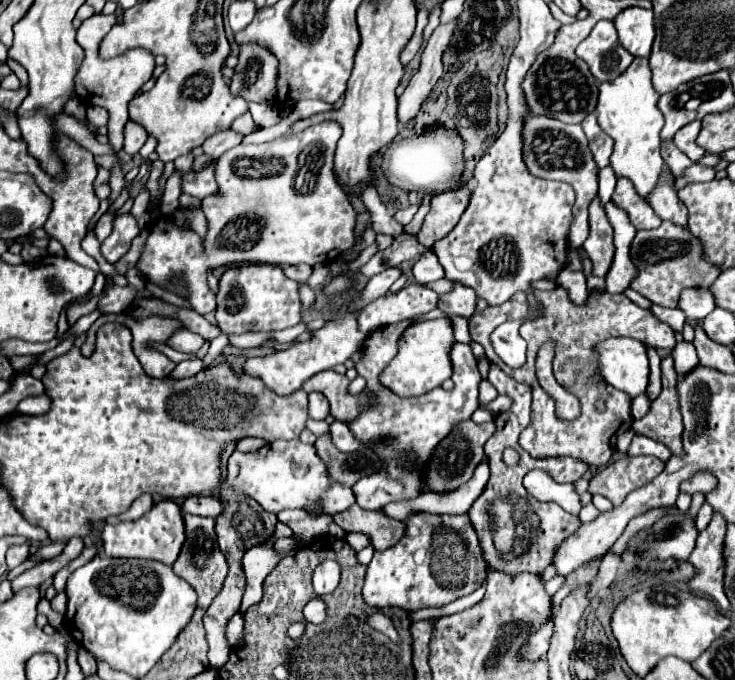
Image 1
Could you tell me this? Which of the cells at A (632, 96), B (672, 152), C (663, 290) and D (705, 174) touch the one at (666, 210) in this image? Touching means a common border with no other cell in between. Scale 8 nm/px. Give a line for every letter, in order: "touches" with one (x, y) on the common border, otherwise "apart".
A: touches (658, 181)
B: touches (670, 170)
C: touches (675, 224)
D: touches (672, 185)

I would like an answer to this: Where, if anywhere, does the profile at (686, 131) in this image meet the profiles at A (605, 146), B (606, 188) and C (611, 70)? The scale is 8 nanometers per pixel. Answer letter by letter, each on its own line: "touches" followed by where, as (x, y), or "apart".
A: apart
B: apart
C: apart

